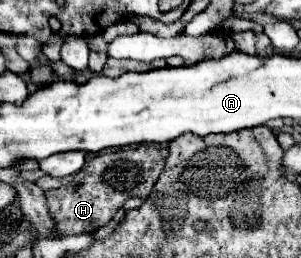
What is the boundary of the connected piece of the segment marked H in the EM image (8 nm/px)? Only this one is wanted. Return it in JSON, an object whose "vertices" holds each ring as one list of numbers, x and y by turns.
{"vertices":[[125,146,115,152,95,156,73,176,69,186,45,192,51,216,57,222,57,232,61,236,69,236,103,228,115,212,123,208,125,200,133,196,147,198,163,168,165,160,155,146]]}

